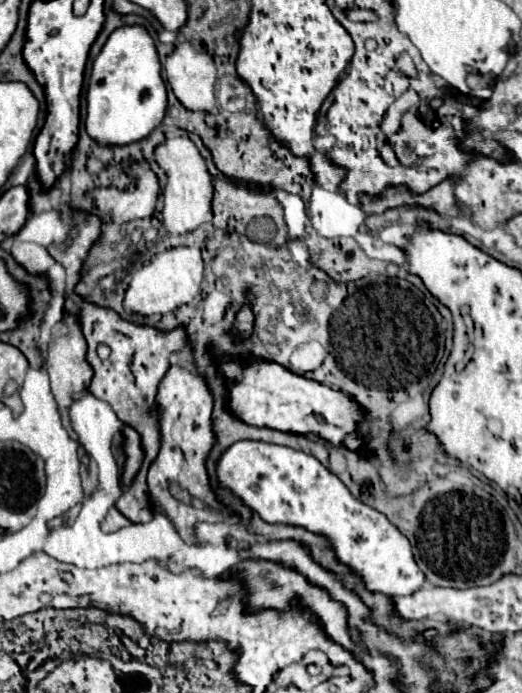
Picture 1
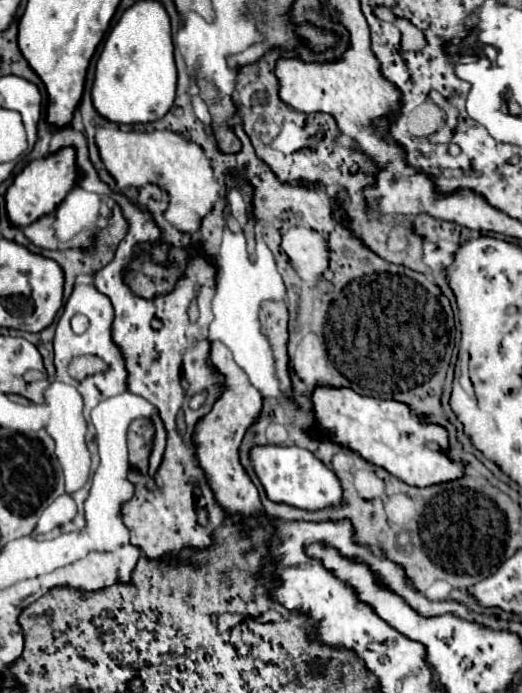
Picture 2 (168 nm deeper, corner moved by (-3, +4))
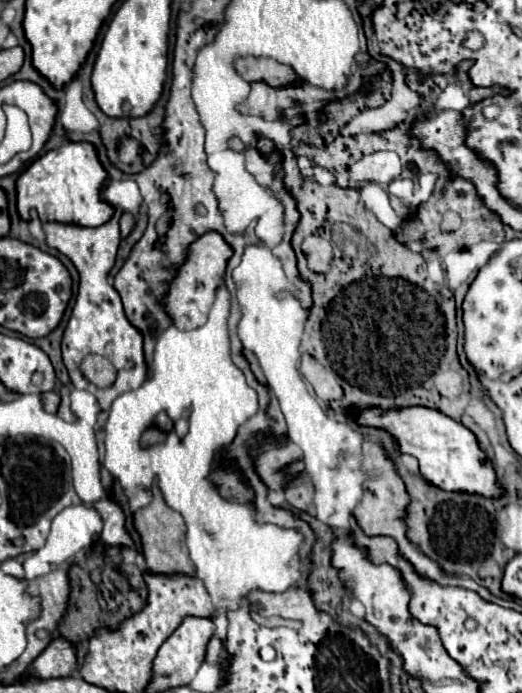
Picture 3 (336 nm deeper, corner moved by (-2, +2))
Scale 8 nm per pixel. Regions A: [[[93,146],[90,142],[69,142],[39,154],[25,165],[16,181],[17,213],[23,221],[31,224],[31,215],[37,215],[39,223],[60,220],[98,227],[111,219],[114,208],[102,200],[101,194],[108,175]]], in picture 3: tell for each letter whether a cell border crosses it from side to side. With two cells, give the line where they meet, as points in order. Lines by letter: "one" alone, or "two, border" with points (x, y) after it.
A: one

